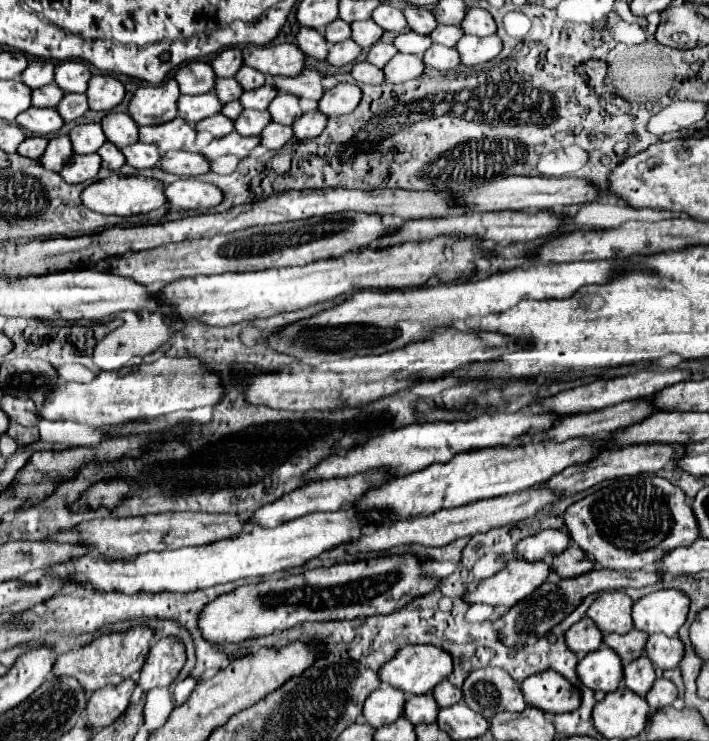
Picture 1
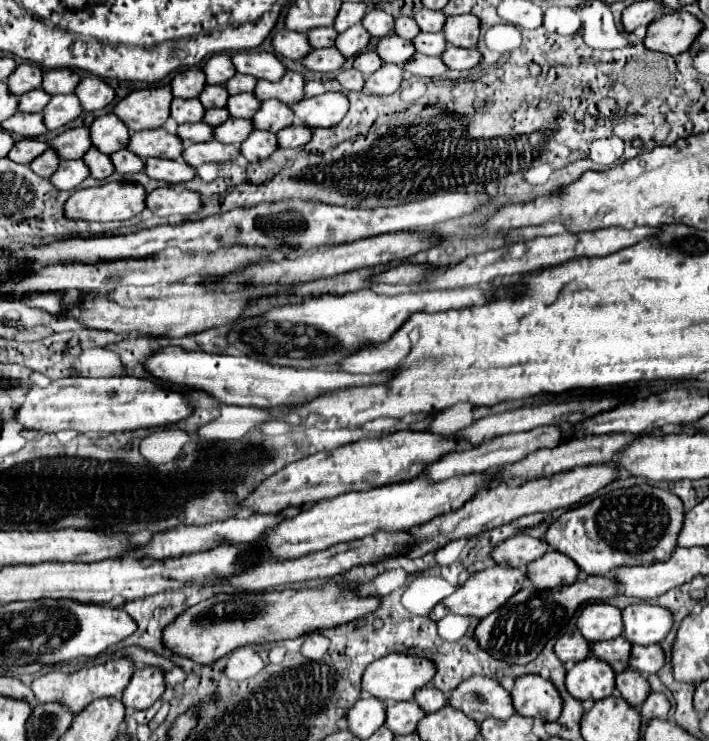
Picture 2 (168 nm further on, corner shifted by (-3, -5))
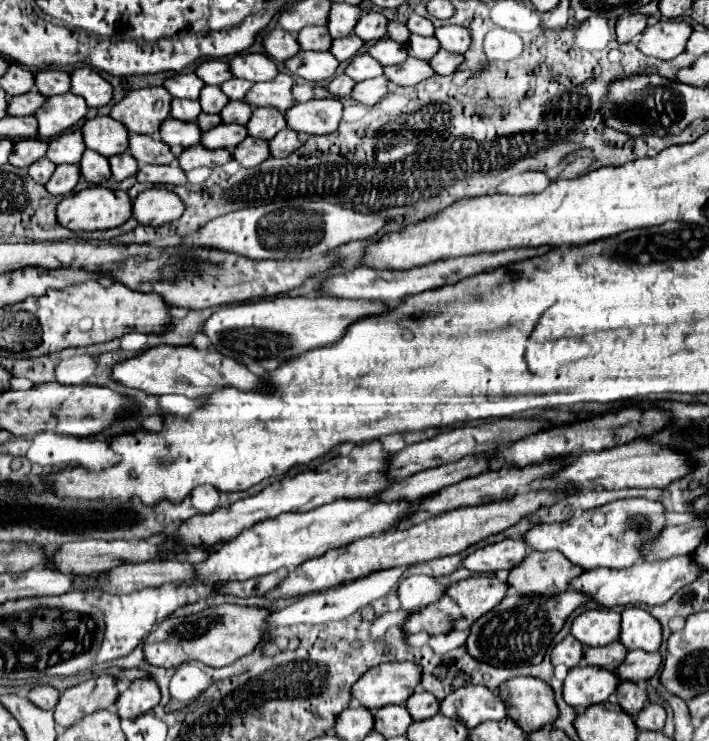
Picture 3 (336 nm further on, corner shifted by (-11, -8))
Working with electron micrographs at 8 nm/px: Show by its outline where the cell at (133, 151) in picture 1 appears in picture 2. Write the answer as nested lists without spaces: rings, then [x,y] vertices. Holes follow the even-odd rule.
[[[120,149],[114,155],[110,155],[116,173],[138,173],[144,169],[144,161],[130,153],[128,149]]]

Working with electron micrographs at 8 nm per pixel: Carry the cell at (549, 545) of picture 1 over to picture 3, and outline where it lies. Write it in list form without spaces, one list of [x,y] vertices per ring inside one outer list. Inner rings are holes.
[[[506,538],[502,542],[472,552],[462,562],[462,566],[466,566],[472,572],[484,572],[484,574],[510,572],[510,568],[520,564],[520,560],[524,560],[526,554],[528,554],[528,546],[524,544],[524,540]]]

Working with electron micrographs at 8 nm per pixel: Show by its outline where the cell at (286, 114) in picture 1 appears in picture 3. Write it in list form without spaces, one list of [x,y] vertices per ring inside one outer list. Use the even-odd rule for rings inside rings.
[[[254,108],[252,118],[246,124],[248,134],[264,140],[272,140],[280,130],[286,128],[284,112],[278,108]]]

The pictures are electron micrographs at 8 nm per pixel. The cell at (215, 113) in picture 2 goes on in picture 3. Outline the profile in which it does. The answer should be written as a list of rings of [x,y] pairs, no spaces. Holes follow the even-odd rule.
[[[202,112],[200,116],[198,116],[198,126],[206,132],[206,130],[210,130],[210,128],[214,128],[216,124],[220,124],[222,120],[220,120],[220,116],[218,114],[206,114],[206,112]]]

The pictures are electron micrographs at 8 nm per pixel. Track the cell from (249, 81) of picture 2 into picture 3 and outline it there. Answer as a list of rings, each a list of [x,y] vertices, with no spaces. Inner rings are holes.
[[[232,78],[232,80],[224,82],[220,88],[222,88],[222,92],[224,92],[230,100],[244,100],[246,92],[252,88],[252,82],[240,80],[240,78]]]

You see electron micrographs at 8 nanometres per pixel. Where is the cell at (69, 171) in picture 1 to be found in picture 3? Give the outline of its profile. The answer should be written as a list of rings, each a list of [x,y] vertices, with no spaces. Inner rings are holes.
[[[62,164],[52,174],[50,182],[46,184],[46,190],[54,196],[68,196],[74,190],[74,186],[78,184],[78,180],[80,180],[80,166]]]

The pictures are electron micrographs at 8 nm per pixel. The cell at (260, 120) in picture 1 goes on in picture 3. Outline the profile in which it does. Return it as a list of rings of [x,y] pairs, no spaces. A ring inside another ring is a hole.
[[[218,124],[216,128],[202,134],[202,144],[206,148],[226,148],[232,150],[240,140],[248,138],[248,130],[240,124]]]

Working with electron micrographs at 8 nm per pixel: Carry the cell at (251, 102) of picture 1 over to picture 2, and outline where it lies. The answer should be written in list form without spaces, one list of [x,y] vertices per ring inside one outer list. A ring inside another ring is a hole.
[[[252,93],[234,95],[226,103],[226,109],[228,109],[230,117],[242,117],[242,119],[250,119],[252,113],[256,113],[258,107],[260,107],[260,103],[256,101],[256,97]]]

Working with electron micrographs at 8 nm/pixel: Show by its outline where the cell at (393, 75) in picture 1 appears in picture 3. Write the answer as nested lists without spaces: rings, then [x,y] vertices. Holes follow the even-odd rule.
[[[386,76],[364,80],[364,82],[356,84],[352,98],[356,98],[358,102],[362,102],[366,106],[374,106],[382,96],[388,94],[388,86],[390,86],[390,80]]]

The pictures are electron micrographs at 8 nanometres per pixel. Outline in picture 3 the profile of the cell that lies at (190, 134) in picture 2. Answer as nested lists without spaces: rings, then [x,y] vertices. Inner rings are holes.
[[[168,118],[160,126],[160,138],[170,146],[188,148],[194,144],[200,144],[200,134],[202,130],[198,128],[196,122],[182,122],[182,120]]]

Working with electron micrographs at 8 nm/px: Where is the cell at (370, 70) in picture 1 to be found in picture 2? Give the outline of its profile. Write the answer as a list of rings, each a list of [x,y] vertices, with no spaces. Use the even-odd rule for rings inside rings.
[[[346,69],[346,71],[340,71],[336,81],[348,89],[348,91],[360,91],[364,87],[364,75],[362,73],[356,73],[356,69]]]

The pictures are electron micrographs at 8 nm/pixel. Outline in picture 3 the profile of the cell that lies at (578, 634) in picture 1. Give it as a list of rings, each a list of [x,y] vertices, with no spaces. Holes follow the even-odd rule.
[[[568,634],[560,644],[554,646],[552,650],[552,664],[566,664],[568,668],[576,668],[580,660],[584,658],[584,646],[576,642],[572,634]]]

